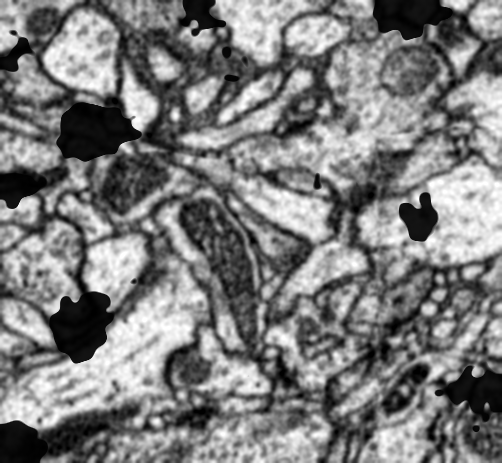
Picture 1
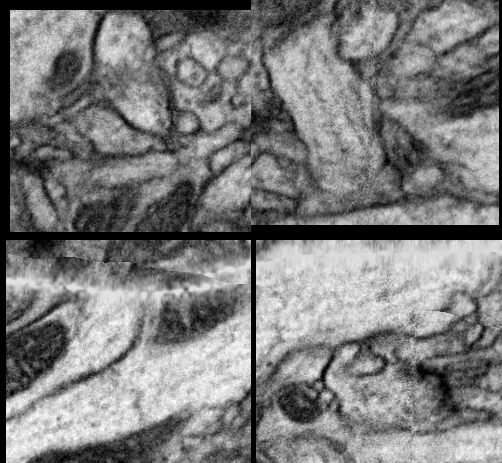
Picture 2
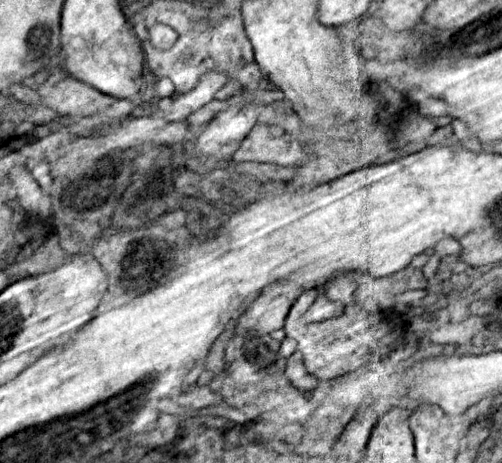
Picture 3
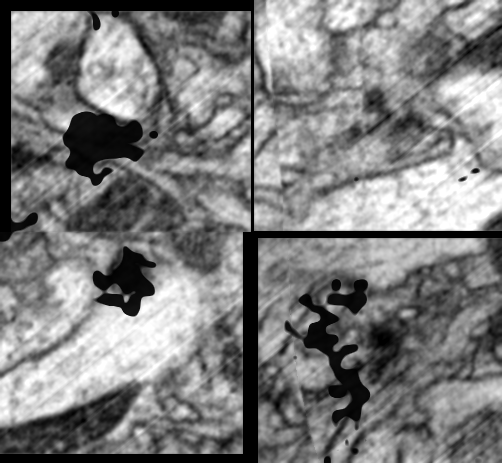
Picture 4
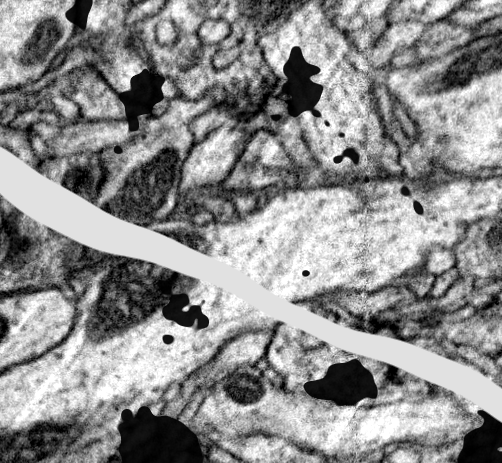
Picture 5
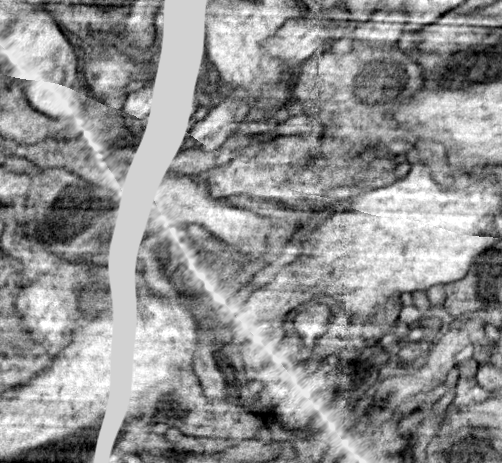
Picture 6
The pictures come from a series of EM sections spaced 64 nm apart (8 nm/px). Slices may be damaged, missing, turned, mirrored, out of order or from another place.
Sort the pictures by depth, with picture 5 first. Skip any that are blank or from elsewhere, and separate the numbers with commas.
5, 2, 3, 4, 6, 1

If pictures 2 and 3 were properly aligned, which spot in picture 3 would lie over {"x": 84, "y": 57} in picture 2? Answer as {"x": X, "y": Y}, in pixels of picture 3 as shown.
{"x": 53, "y": 32}

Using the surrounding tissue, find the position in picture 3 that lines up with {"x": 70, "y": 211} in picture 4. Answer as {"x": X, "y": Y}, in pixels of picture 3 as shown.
{"x": 60, "y": 185}

